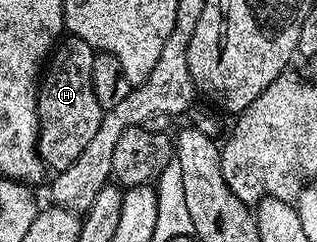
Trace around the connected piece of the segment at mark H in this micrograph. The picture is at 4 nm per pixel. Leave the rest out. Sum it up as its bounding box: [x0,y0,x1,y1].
[37,34,104,172]

